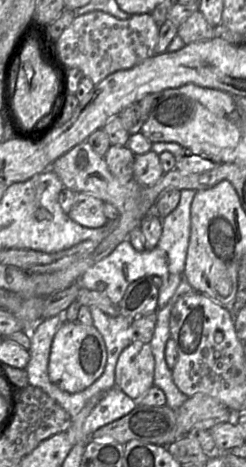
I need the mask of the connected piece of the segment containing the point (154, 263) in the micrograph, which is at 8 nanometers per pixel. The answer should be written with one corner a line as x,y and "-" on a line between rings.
193,189
181,190
179,204
170,214
162,219
162,235
158,244
152,250
137,251
132,246
131,242
125,239
108,256
88,268
76,282
79,282
82,287
86,289
97,291
106,295
113,303
117,304
122,299
125,290
130,283
144,276
157,275
162,279
162,285
159,287
157,301
158,309
161,309
172,297
183,279
183,272
191,233
191,204
195,194
196,190

